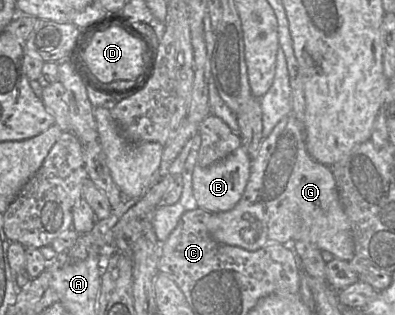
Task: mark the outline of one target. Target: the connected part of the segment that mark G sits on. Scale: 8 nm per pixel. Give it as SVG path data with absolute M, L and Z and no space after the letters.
M294 113L283 117L262 140L252 160L250 178L241 200L229 211L211 213L208 230L215 241L248 251L256 251L270 243L284 246L301 241L313 244L335 259L350 261L356 255L350 222L340 202L332 168L309 155L302 123Z

